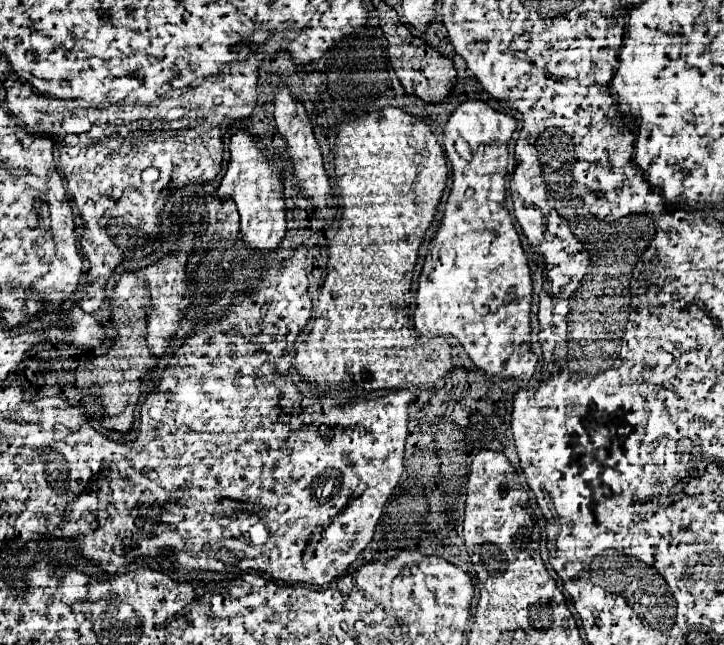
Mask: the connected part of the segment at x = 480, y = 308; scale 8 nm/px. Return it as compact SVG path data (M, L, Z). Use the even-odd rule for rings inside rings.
M467 100L463 104L459 104L455 108L455 112L449 116L447 124L445 124L445 132L443 132L443 144L445 144L445 154L451 162L451 170L453 170L453 186L451 186L451 192L449 192L449 198L447 198L447 204L445 204L445 214L439 222L439 228L437 228L437 234L435 234L435 242L437 242L437 254L429 254L425 256L425 264L423 264L423 270L421 270L421 276L419 276L419 288L417 288L417 308L415 308L415 330L419 336L457 336L457 340L463 344L465 352L469 354L469 358L477 364L477 368L481 368L483 372L491 374L491 376L501 376L501 378L521 378L521 380L529 380L535 372L535 366L537 366L537 356L535 352L531 350L531 326L529 326L529 308L531 308L531 290L533 290L533 280L531 280L531 272L529 272L529 266L527 266L527 258L523 254L523 248L521 248L521 240L519 240L519 234L513 226L513 220L509 216L509 210L505 208L505 174L507 174L507 142L513 134L513 130L517 128L517 120L509 114L509 112L497 112L493 110L487 102L483 100ZM457 138L465 138L469 148L471 148L471 160L463 160L457 152L455 152L455 140ZM509 290L515 292L515 300L513 300L513 306L503 306L503 294L507 294Z

